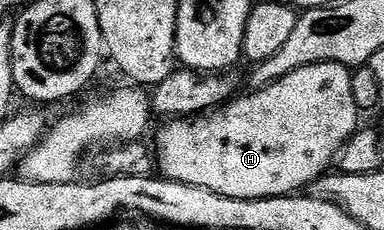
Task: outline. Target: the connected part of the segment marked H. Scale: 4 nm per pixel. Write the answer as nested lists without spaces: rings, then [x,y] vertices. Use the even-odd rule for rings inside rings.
[[[332,61],[306,65],[264,89],[244,92],[209,113],[163,123],[155,137],[153,157],[160,169],[158,172],[166,180],[208,189],[222,197],[242,201],[290,197],[314,185],[332,168],[337,151],[360,128],[359,117],[361,110],[353,103],[348,66]]]

